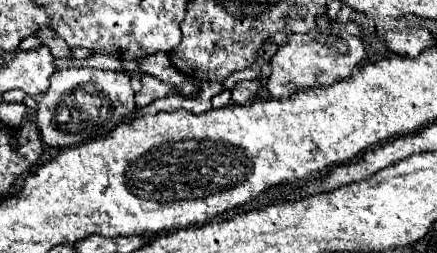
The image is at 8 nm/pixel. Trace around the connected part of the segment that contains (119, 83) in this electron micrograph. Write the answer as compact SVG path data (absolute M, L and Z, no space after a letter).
M65 68L65 70L57 70L49 82L51 86L43 94L43 100L39 102L39 110L33 116L39 128L39 136L47 146L75 146L87 140L95 140L99 136L107 136L111 130L115 130L117 124L135 116L137 106L133 100L133 88L125 72L107 72L95 68Z

